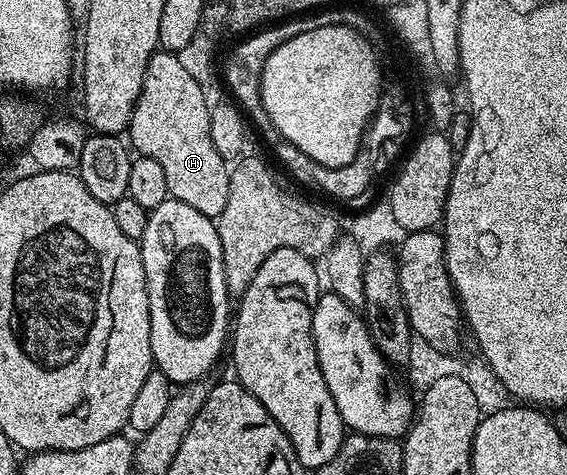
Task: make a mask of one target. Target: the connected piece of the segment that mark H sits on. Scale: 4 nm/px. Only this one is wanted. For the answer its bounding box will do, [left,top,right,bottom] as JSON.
[128,51,228,219]

